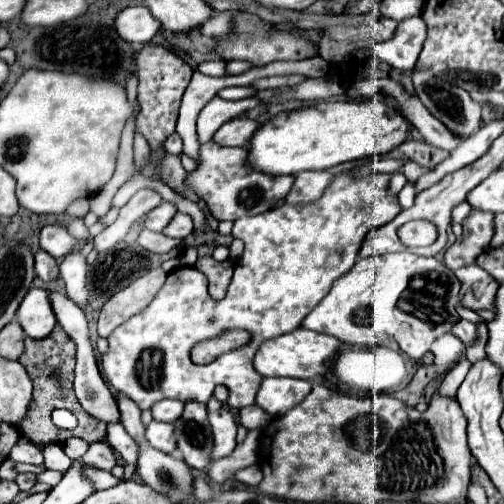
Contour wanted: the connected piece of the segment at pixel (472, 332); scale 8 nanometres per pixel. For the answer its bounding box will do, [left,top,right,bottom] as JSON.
[452,319,476,345]

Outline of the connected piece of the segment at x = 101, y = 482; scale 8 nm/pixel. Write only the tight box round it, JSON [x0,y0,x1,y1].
[90,469,120,489]

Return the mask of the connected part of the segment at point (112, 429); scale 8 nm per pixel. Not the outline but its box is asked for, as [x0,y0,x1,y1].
[106,423,138,465]

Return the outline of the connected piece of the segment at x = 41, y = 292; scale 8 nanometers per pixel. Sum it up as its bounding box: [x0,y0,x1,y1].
[16,289,58,339]

